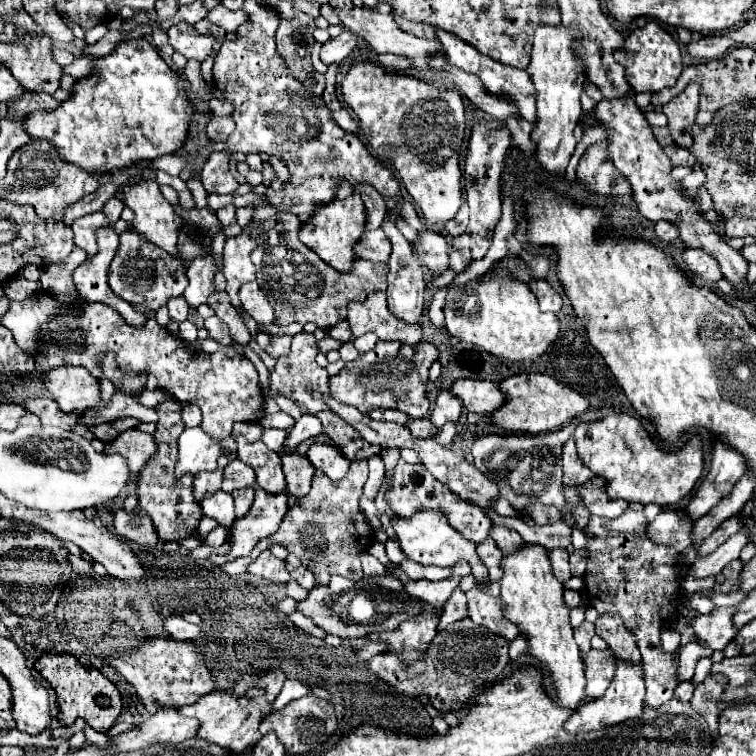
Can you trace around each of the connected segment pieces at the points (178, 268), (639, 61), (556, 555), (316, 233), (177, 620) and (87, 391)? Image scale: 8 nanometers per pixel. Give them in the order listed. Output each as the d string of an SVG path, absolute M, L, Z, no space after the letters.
M131 229L123 233L117 255L113 257L113 263L109 267L109 287L115 295L119 295L131 305L139 303L143 307L153 307L153 311L157 311L171 297L177 297L185 291L185 269L187 267L185 263L181 263L181 259L169 259L165 251L157 251L153 243L145 243L145 239L141 239L141 235L137 235Z
M649 21L645 27L635 29L625 39L625 49L617 53L617 61L625 67L625 77L637 93L639 91L657 93L665 87L673 87L677 83L677 77L683 71L681 49L679 49L677 41L655 21Z
M553 549L549 551L549 559L551 559L551 567L553 567L553 575L565 583L567 579L571 579L571 571L569 571L569 553L565 549Z
M357 193L351 195L352 202L334 201L325 207L319 207L313 215L311 221L303 225L301 229L301 243L307 245L311 251L315 251L327 265L341 273L349 273L353 269L353 263L357 261L355 255L355 245L367 231L367 213L363 207L363 201L359 199Z
M171 615L167 619L163 619L163 629L175 637L175 639L203 639L203 633L197 625L187 623L185 619L181 619L179 615Z
M57 367L45 371L41 381L65 413L89 411L99 403L99 381L85 367Z

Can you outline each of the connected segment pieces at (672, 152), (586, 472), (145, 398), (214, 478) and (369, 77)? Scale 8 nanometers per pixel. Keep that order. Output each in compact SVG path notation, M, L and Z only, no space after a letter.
M665 147L665 153L671 157L671 161L673 161L675 167L677 167L677 165L685 165L685 167L689 167L689 165L695 163L693 153L687 151L687 149L683 149L683 147Z
M569 439L563 447L563 485L565 487L577 487L577 485L583 485L587 479L595 477L591 469L579 459L573 445L575 441Z
M145 389L145 393L141 393L141 397L137 401L145 407L155 407L157 403L163 403L167 399L169 399L169 395L165 395L165 391L161 391L161 389L155 389L155 391Z
M217 467L217 469L205 471L205 473L197 475L197 479L193 479L193 497L197 503L201 503L201 499L207 493L221 489L221 475L223 475L223 469Z
M355 63L341 81L341 95L357 115L367 145L377 153L395 153L393 167L423 217L429 223L453 219L461 207L459 153L465 137L461 95L373 63Z

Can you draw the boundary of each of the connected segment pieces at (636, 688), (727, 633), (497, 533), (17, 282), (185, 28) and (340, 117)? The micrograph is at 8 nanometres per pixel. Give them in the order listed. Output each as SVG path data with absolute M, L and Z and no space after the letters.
M617 659L617 673L609 685L609 689L605 691L603 697L595 699L595 701L587 701L577 715L573 713L571 719L565 723L565 729L573 735L577 733L587 733L587 731L599 731L605 729L609 725L617 725L623 723L627 719L637 719L643 713L643 699L645 699L645 681L643 681L643 665L635 665L623 659Z
M715 607L711 613L699 615L691 623L691 627L697 633L697 639L705 641L713 651L729 645L739 633L739 629L733 623L735 611L737 607Z
M495 525L491 527L489 531L489 537L499 545L499 549L503 553L509 553L509 551L515 551L519 545L521 545L521 535L515 531L515 529L509 529L505 525Z
M15 275L13 279L5 281L3 283L3 289L5 289L5 295L13 301L23 301L23 299L29 299L33 297L35 293L41 291L41 283L33 283L33 281L27 281L25 277L21 275Z
M185 21L171 25L167 35L169 35L169 43L173 45L175 51L185 55L187 59L197 59L197 61L205 61L215 43L213 35L201 35L201 33L197 33L197 29L193 25L189 25Z
M345 109L333 111L333 113L331 113L331 117L333 117L333 121L335 121L341 129L351 131L351 133L355 133L355 131L357 131L357 123L351 119L351 115L349 115Z

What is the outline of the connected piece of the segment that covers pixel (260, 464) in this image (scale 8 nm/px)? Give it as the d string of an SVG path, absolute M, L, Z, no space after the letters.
M237 437L237 457L255 471L261 489L273 495L285 491L287 483L281 471L281 457L275 451L269 451L263 441L247 443L243 437Z

